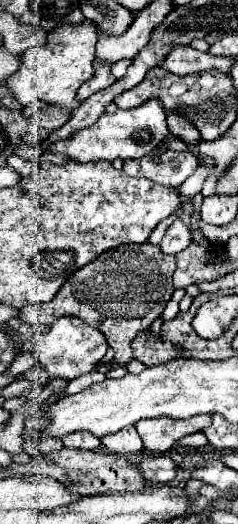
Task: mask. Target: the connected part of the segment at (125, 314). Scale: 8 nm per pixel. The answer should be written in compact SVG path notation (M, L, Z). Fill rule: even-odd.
M126 244L112 248L110 252L98 256L94 262L76 270L62 290L48 304L26 306L20 310L18 318L34 326L52 324L60 316L78 316L86 324L100 330L108 346L114 350L114 360L108 364L108 370L124 366L134 358L130 344L136 340L138 332L146 332L150 324L160 316L166 302L172 298L174 284L172 274L176 268L176 256L166 256L158 246L144 244ZM108 284L118 284L118 294L108 300Z

